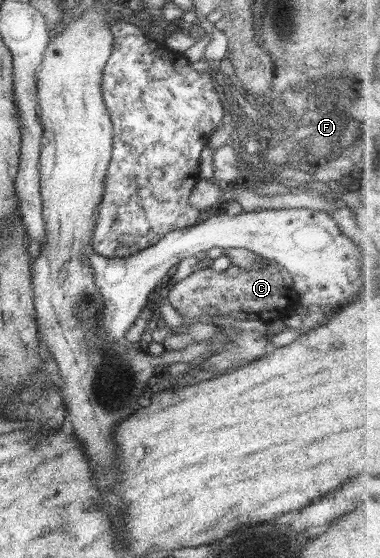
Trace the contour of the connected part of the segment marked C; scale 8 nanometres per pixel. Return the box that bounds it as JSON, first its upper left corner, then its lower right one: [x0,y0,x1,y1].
[168,258,300,325]

